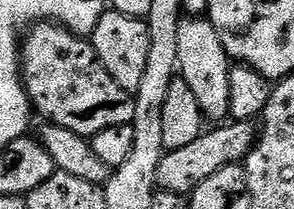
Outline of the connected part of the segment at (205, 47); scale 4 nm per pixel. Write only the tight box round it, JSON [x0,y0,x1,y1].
[179,18,231,122]

